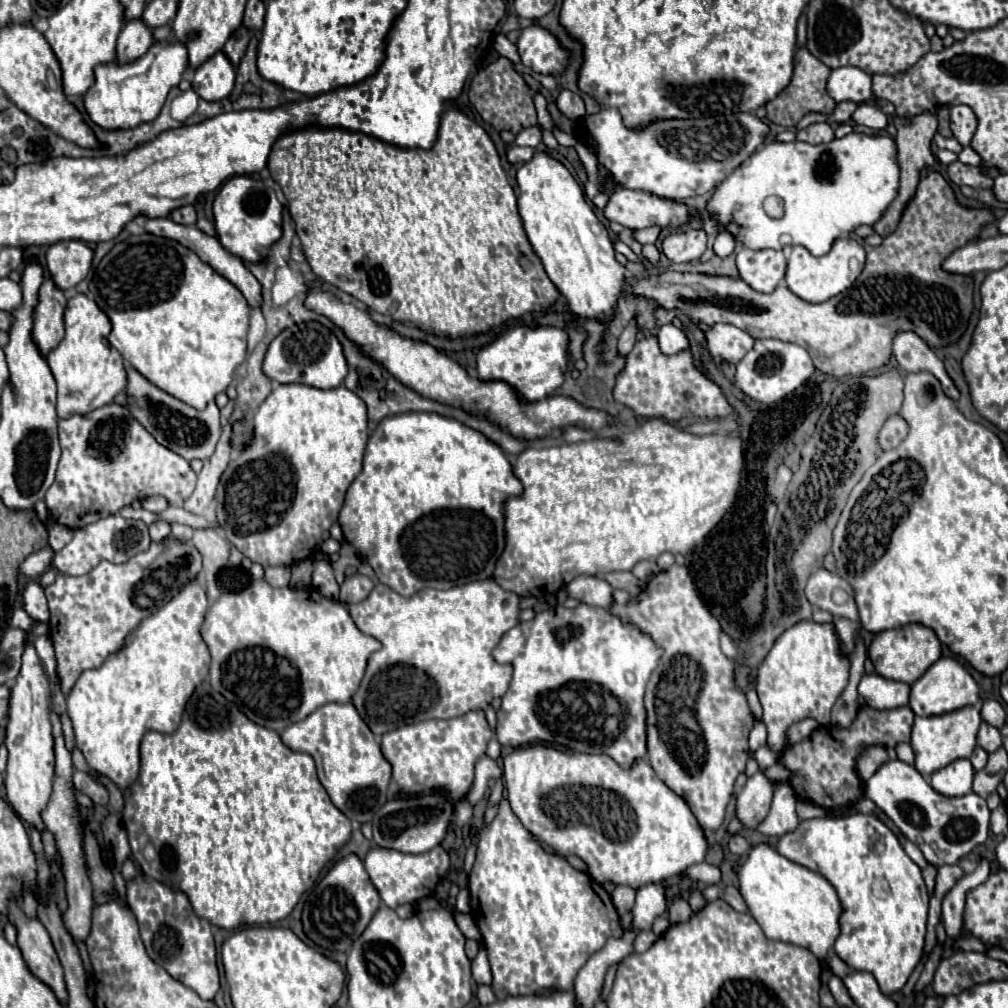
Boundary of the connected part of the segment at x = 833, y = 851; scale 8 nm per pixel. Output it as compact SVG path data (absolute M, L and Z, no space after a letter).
M824 816L802 820L796 830L784 834L778 842L778 852L800 866L806 866L808 870L822 874L834 886L842 904L838 922L840 934L834 942L834 952L848 964L848 968L870 972L884 994L898 992L922 958L928 918L928 892L920 868L904 852L894 832L876 816Z

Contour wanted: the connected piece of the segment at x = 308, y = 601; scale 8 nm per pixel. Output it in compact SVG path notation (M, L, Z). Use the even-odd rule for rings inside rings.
M252 580L240 592L222 594L208 608L200 634L212 656L212 688L236 704L236 708L252 722L276 732L292 722L304 720L322 704L350 702L362 682L370 654L380 648L376 638L366 636L356 628L344 604L324 598L314 588L272 588L266 580Z

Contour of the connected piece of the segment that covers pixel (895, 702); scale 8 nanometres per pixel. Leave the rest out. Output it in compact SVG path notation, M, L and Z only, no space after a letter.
M864 674L860 684L858 684L860 706L872 706L874 710L894 710L896 706L906 706L908 696L910 696L910 686L908 684L896 682L896 680L886 680L878 674Z

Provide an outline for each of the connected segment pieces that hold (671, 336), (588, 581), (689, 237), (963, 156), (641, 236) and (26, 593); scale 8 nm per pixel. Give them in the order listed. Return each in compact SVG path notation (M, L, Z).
M664 324L658 332L658 340L660 340L660 350L664 354L676 354L676 352L688 348L688 338L686 338L684 330L676 328L674 324Z
M584 574L574 578L566 586L568 596L578 598L584 604L602 606L602 608L612 606L612 590L614 588L604 578L600 578L600 576L584 576Z
M688 230L684 234L672 234L664 238L662 252L672 262L694 262L706 250L706 234L704 230Z
M967 146L958 154L958 160L966 165L978 166L982 159L970 146Z
M654 226L654 228L644 228L644 230L636 230L634 234L636 234L636 240L640 242L640 244L654 244L656 240L658 240L658 236L660 236L660 228L658 226Z
M28 582L22 590L22 602L26 614L36 622L48 622L48 602L44 596L44 586L40 582Z

